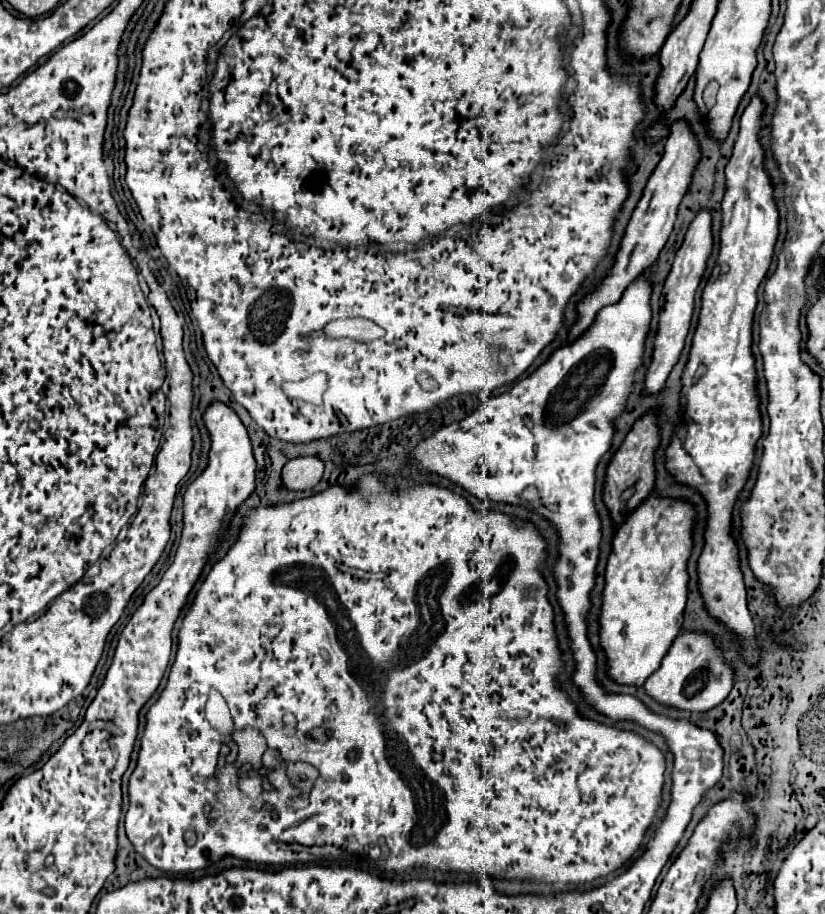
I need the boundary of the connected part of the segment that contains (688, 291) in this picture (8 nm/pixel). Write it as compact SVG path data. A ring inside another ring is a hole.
M707 209L699 211L699 215L695 217L695 221L689 225L689 231L685 235L685 241L681 245L681 249L675 255L673 267L665 279L663 285L663 309L659 313L659 325L657 325L657 335L653 341L653 353L651 353L651 365L647 369L645 375L645 383L643 383L643 395L655 395L665 387L665 381L673 369L673 365L679 359L679 353L683 349L685 337L689 333L689 325L691 325L691 315L693 315L693 301L695 301L695 291L701 283L701 277L705 273L705 265L707 259L713 251L713 237L711 237L711 213Z

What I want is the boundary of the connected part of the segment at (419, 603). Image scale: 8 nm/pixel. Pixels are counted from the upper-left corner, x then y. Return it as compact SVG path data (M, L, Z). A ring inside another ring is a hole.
M375 473L363 475L361 481L363 481L363 487L357 487L357 489L347 489L347 487L339 487L339 485L329 487L325 493L321 493L321 501L319 501L319 497L309 497L307 503L305 501L295 501L295 503L289 503L289 505L275 505L275 507L257 509L253 515L247 517L245 527L239 533L239 539L235 541L235 545L229 549L229 553L223 559L219 559L213 565L213 569L209 571L207 579L203 581L201 589L195 595L195 601L193 601L189 613L183 619L183 625L181 625L181 631L179 631L181 641L177 645L177 659L171 665L165 689L161 691L157 703L151 705L151 709L147 713L147 725L145 725L145 733L143 733L143 739L141 739L141 751L139 751L137 767L135 767L135 771L129 779L129 811L125 815L125 831L127 831L127 837L133 843L135 851L139 855L143 855L153 867L157 867L161 871L171 871L171 873L197 871L197 869L207 867L209 863L219 861L225 855L231 855L231 857L237 857L237 859L243 859L243 861L251 861L251 863L285 865L285 863L289 863L287 845L293 845L293 843L307 845L307 847L311 847L311 845L335 845L335 847L347 849L349 853L367 853L369 857L373 857L373 851L381 849L381 853L385 853L385 859L377 859L375 863L377 863L377 867L387 869L387 871L407 871L407 869L413 869L413 867L429 867L429 869L439 869L439 871L465 871L465 873L471 873L471 875L487 875L489 879L527 879L531 883L549 883L549 881L551 883L587 883L587 881L605 877L605 875L617 871L619 867L623 867L625 861L631 859L639 851L639 847L643 845L645 831L651 825L651 821L657 813L657 807L661 803L665 757L653 743L645 741L641 735L637 735L633 731L619 731L615 727L601 725L597 721L581 719L575 705L557 687L557 675L561 673L563 661L561 661L561 651L557 647L555 629L553 629L553 607L547 601L547 585L541 577L541 563L545 559L545 543L537 535L535 527L525 525L525 529L517 529L515 523L507 515L501 515L501 513L493 513L493 517L483 519L481 515L477 515L469 507L469 503L463 497L459 497L453 491L447 491L443 487L419 485L419 487L409 487L409 489L397 493L397 491L389 491L387 485L381 483ZM209 687L217 689L225 697L225 701L229 705L229 711L231 711L231 717L233 717L233 721L237 721L237 729L243 727L243 725L253 725L253 727L261 729L263 735L267 737L267 741L269 741L269 753L267 753L267 769L269 771L267 771L267 775L271 771L279 771L279 769L285 771L287 761L293 761L293 763L303 761L303 763L313 765L319 771L321 777L315 781L315 787L309 793L309 805L307 807L303 807L299 811L291 809L291 803L285 803L285 795L271 795L271 797L265 795L261 799L255 797L255 795L253 797L249 795L249 799L247 799L247 795L245 795L247 803L241 803L239 809L233 809L225 803L223 793L219 797L219 791L225 789L223 781L221 781L221 771L217 771L219 769L221 749L223 749L223 735L217 729L213 729L209 725L209 721L205 719L205 701L207 701L207 695L209 695ZM287 713L295 715L297 723L295 723L293 731L287 731L289 725L283 723L283 715L287 715ZM419 797L423 797L423 811L417 807L421 803ZM187 829L193 829L197 833L197 841L195 841L193 847L187 847L187 843L183 841L183 835L185 835Z

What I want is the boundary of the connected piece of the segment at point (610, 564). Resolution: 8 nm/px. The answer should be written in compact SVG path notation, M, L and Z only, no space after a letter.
M651 495L615 533L605 569L599 643L607 657L607 675L619 685L643 687L681 631L693 523L695 511L689 503Z

